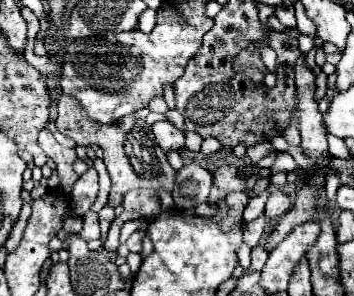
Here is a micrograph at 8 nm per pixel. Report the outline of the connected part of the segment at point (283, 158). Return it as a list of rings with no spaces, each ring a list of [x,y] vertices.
[[[280,153],[270,171],[272,171],[272,173],[280,173],[280,171],[284,171],[284,173],[288,173],[288,171],[298,171],[298,165],[296,165],[296,161],[290,157],[290,153]]]

